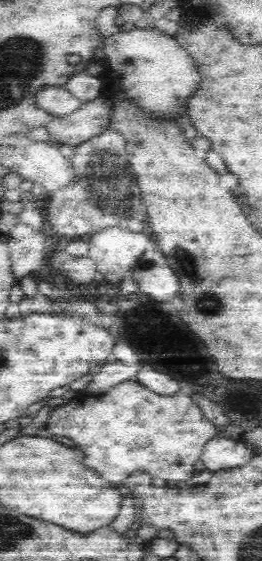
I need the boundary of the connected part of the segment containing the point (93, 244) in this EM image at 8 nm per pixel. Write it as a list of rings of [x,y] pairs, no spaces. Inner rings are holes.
[[[109,227],[95,233],[87,239],[89,243],[88,258],[94,263],[98,274],[103,275],[105,282],[111,287],[121,287],[125,277],[134,271],[141,255],[145,253],[145,245],[151,241],[143,232],[132,232],[121,227]]]

